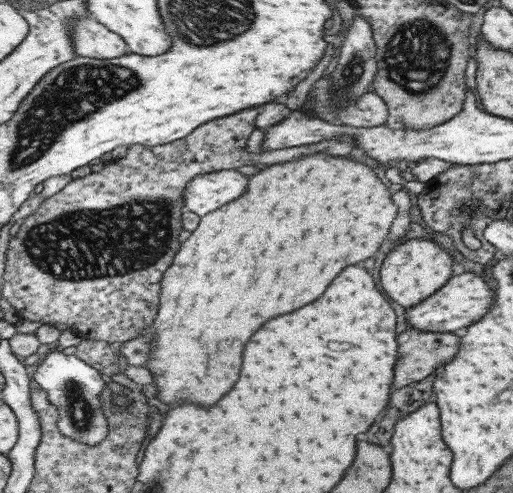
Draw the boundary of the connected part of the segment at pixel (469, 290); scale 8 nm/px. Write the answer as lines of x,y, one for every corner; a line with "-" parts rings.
464,271
459,275
449,277
447,285
441,287
435,295
431,295
431,298
411,307
407,311
407,315
409,315
407,321
411,321
409,323
411,327
419,328
421,331
439,333
457,331
457,329
469,327
471,323
475,323
483,315
487,315
489,307
493,305
493,297
495,297
493,289
481,279
479,273
475,275
473,271
471,273

